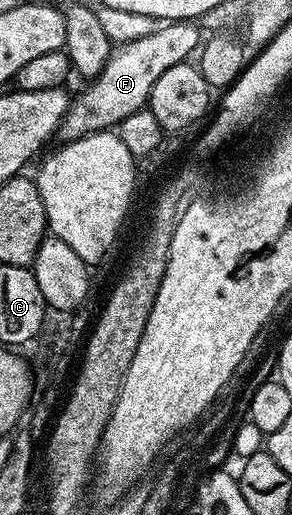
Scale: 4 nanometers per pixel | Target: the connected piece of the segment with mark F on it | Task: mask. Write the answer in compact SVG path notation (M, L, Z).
M187 20L164 22L156 26L153 32L126 41L121 48L113 47L105 68L77 100L75 97L69 103L68 112L60 123L59 139L67 142L88 136L91 132L115 129L115 124L123 125L130 114L141 111L148 103L150 90L154 90L154 82L158 82L170 66L185 63L191 57L188 55L192 51L193 55L201 47L202 35L198 25Z

